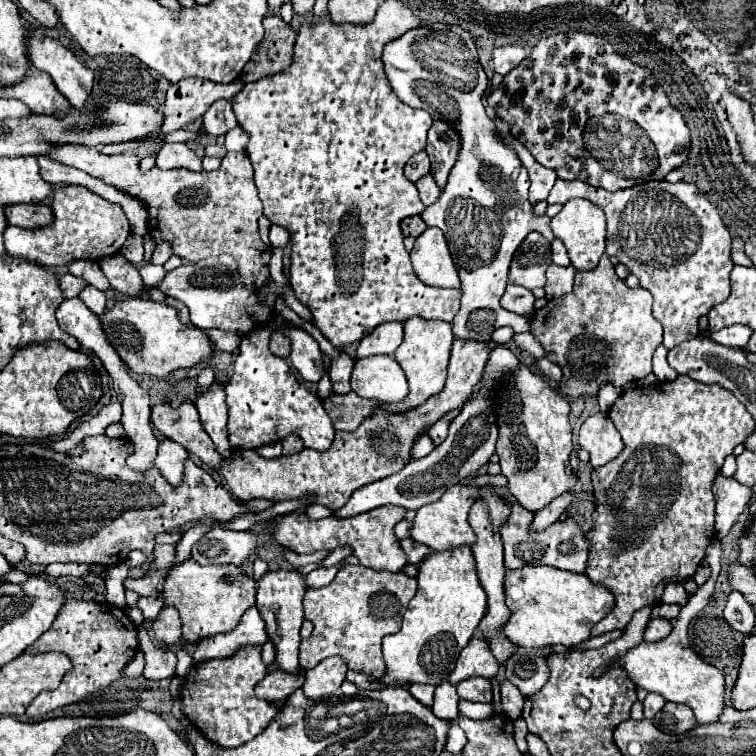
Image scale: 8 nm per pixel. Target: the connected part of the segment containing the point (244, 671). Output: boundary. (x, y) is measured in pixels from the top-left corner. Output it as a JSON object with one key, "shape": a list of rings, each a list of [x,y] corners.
{"shape":[[[260,645],[242,647],[222,659],[194,663],[188,675],[182,679],[180,699],[184,705],[184,715],[208,741],[224,749],[234,749],[252,741],[280,713],[278,705],[254,695],[254,687],[266,677],[266,673],[268,665],[262,661]]]}

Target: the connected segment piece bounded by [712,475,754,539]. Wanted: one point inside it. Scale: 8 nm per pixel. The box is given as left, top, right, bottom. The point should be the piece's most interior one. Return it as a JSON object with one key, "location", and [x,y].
{"location":[731,497]}

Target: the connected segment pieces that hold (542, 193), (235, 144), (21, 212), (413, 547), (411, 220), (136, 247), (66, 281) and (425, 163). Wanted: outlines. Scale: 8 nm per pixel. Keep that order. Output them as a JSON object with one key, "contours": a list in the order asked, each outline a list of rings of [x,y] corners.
{"contours":[[[[512,139],[510,145],[516,149],[522,165],[524,165],[524,167],[528,169],[528,173],[530,173],[530,181],[532,181],[532,185],[530,185],[530,201],[532,201],[532,203],[544,201],[544,199],[548,197],[554,181],[556,181],[556,173],[554,173],[552,169],[542,167],[542,165],[524,149],[524,145],[522,145],[520,141]]],[[[234,127],[232,131],[226,133],[224,145],[228,151],[244,151],[246,141],[248,141],[248,133],[244,133],[244,129],[240,129],[240,127]]],[[[6,205],[4,215],[8,225],[24,229],[50,225],[52,221],[52,209],[48,205]]],[[[402,539],[400,543],[402,543],[402,549],[406,551],[408,561],[410,561],[412,565],[420,565],[420,563],[430,555],[430,549],[428,549],[426,545],[416,543],[414,539]]],[[[420,215],[406,217],[406,219],[402,221],[402,233],[404,233],[404,235],[410,235],[410,237],[418,237],[420,233],[426,231],[426,227],[428,227],[428,225],[422,221]]],[[[130,233],[130,237],[126,239],[126,245],[122,247],[122,255],[132,263],[138,265],[144,259],[144,247],[142,247],[142,237]]],[[[66,273],[62,279],[60,279],[60,287],[64,291],[64,297],[78,297],[80,291],[88,285],[88,281],[80,279],[80,277],[74,277],[70,273]]],[[[420,151],[420,153],[412,155],[410,161],[406,163],[404,175],[406,175],[412,183],[416,183],[416,181],[418,181],[420,177],[424,177],[426,173],[430,173],[430,159],[428,159],[428,155],[426,155],[424,151]]]]}

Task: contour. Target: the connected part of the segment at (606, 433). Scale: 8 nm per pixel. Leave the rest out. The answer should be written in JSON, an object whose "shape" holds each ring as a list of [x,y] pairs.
{"shape":[[[596,413],[584,421],[578,433],[578,443],[590,453],[592,467],[606,465],[622,451],[622,439],[606,413]]]}

